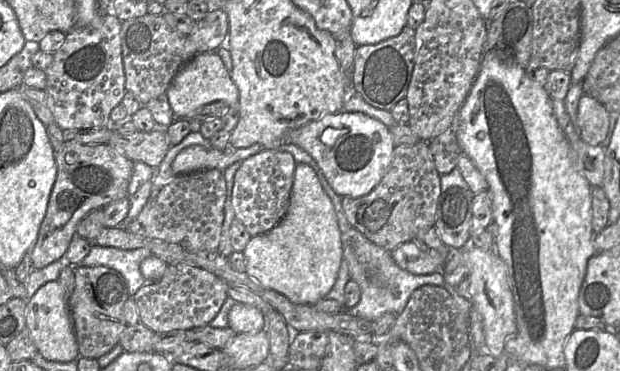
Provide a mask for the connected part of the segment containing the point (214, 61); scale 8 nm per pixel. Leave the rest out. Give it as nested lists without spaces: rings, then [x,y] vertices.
[[[216,51],[198,53],[187,61],[177,72],[166,91],[175,119],[184,119],[202,106],[216,102],[226,102],[230,107],[239,104],[239,91],[229,71]]]

